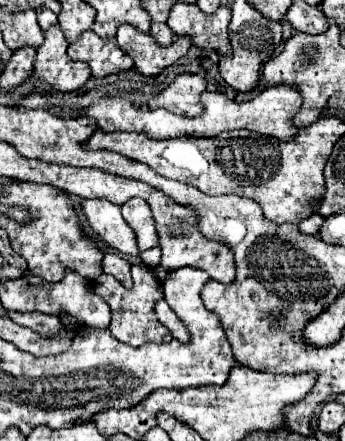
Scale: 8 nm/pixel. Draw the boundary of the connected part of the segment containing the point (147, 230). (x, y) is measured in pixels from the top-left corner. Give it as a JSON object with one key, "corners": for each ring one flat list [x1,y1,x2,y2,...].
{"corners":[[130,198,122,206,122,216,132,226,132,230,136,232,140,252,158,246,158,236,156,236,156,230,154,230,154,218,152,218,150,206,148,206,146,200]]}

